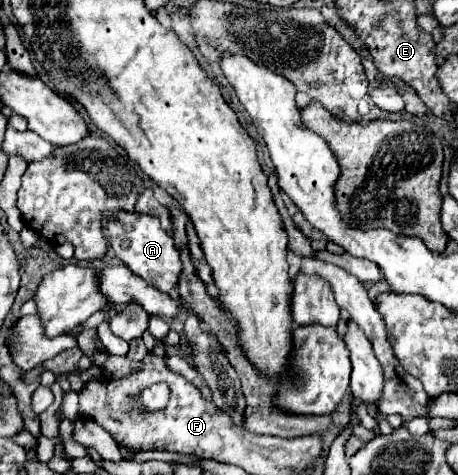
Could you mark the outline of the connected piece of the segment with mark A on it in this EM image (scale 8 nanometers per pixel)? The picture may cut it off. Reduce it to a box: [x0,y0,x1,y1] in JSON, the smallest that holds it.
[106,210,180,292]

